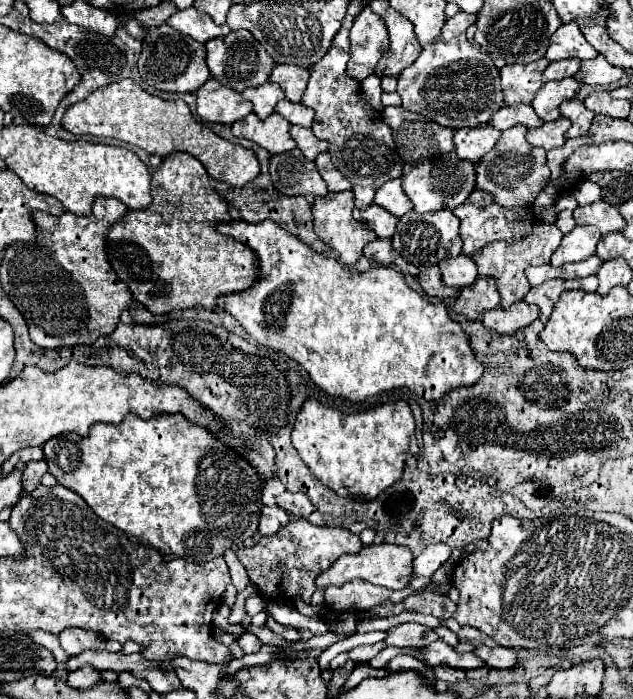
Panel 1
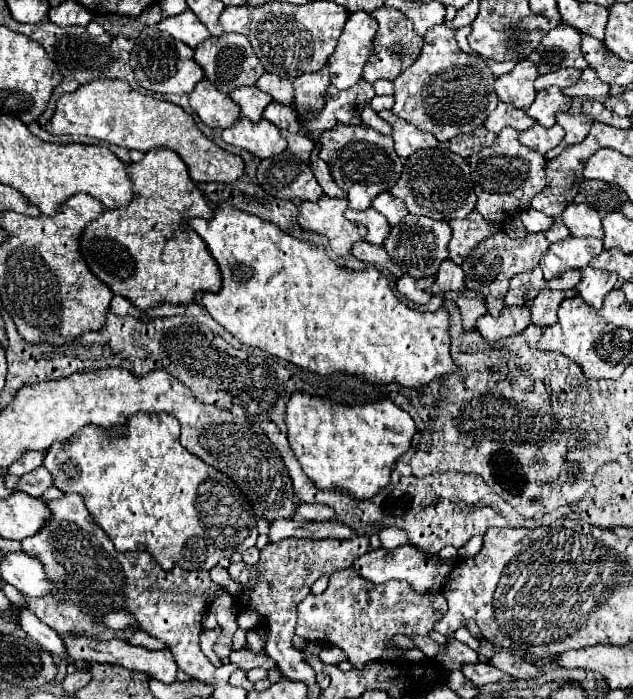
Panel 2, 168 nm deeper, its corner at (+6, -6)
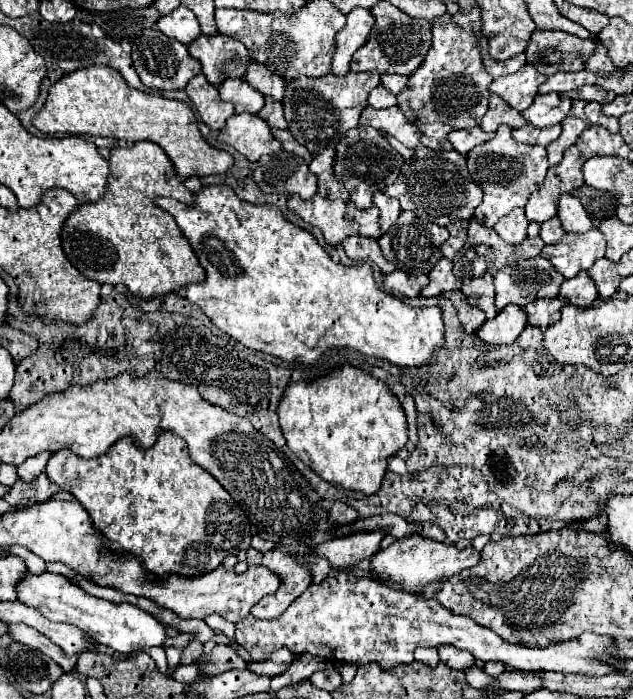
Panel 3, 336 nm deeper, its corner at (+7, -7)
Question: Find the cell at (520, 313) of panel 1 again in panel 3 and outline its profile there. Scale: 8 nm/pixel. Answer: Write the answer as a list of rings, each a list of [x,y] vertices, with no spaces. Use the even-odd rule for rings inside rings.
[[[508,304],[502,312],[498,312],[496,318],[486,320],[476,334],[486,344],[512,344],[526,328],[526,324],[526,312],[516,304]]]

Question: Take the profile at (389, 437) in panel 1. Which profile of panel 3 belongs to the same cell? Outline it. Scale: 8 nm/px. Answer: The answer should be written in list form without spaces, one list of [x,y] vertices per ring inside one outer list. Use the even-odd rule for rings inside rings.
[[[344,364],[318,380],[286,386],[276,410],[288,448],[326,482],[374,494],[386,474],[386,460],[404,448],[408,426],[388,384]]]

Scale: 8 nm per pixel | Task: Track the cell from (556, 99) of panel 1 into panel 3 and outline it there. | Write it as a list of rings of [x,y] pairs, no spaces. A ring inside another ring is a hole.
[[[538,94],[528,110],[522,116],[536,128],[548,128],[560,124],[570,112],[572,101],[560,98],[558,94]]]

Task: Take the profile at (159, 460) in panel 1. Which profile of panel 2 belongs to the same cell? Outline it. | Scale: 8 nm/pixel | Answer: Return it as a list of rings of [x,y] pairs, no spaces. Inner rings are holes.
[[[145,413],[133,415],[133,417],[127,419],[123,435],[113,435],[111,431],[99,429],[99,427],[93,427],[93,425],[91,427],[83,427],[75,441],[55,443],[45,453],[43,465],[53,475],[53,485],[57,489],[61,489],[63,493],[79,493],[79,495],[83,495],[87,511],[97,521],[97,525],[109,535],[109,539],[113,541],[115,549],[119,549],[119,551],[149,551],[163,569],[171,569],[171,567],[179,565],[179,567],[183,567],[187,571],[193,571],[193,569],[209,571],[211,567],[217,565],[217,561],[221,557],[231,557],[235,551],[243,553],[245,549],[255,545],[255,539],[257,539],[257,517],[255,517],[247,497],[243,495],[243,491],[237,487],[237,483],[231,477],[225,477],[219,469],[203,463],[197,455],[187,453],[187,449],[179,443],[179,421],[175,421],[175,417],[171,417],[171,415],[145,415]]]

